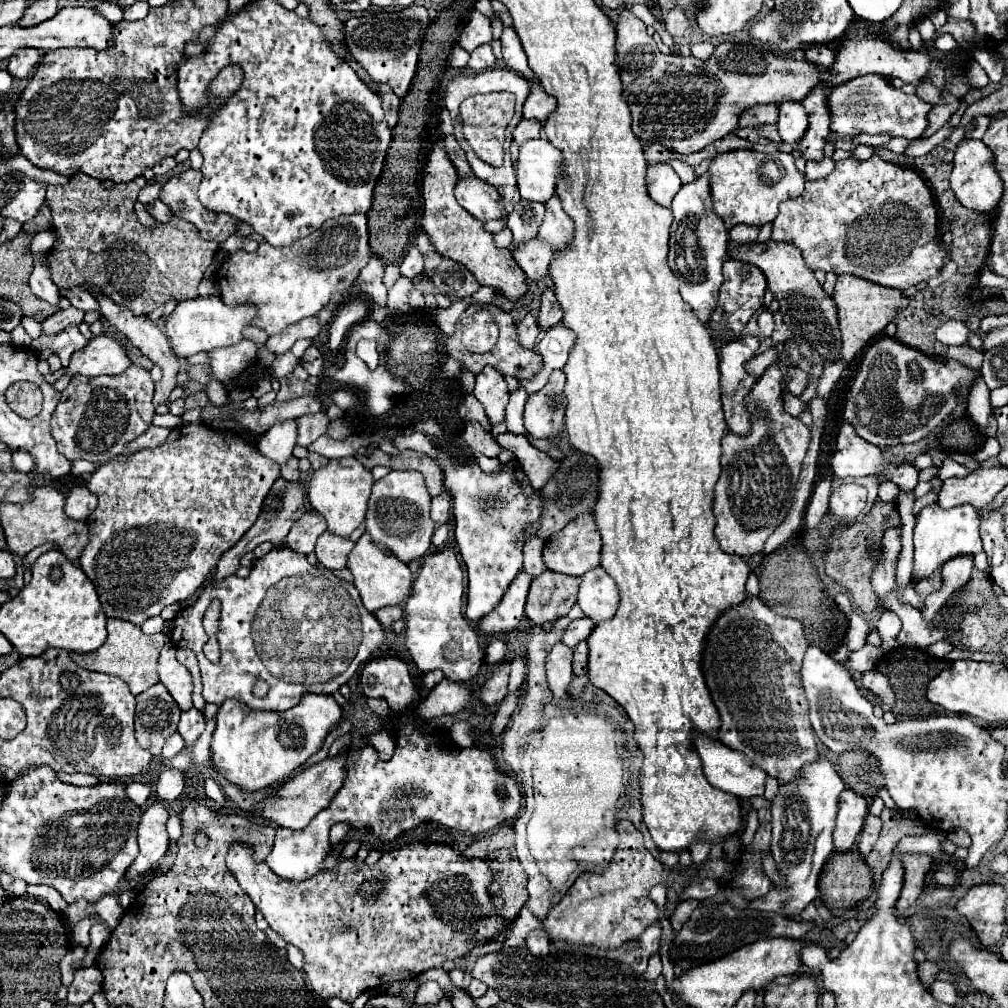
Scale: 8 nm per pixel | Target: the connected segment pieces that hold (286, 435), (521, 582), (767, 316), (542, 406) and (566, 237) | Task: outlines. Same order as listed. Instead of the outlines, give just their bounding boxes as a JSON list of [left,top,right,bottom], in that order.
[[259,419,297,465],[479,571,531,635],[759,311,775,337],[525,371,565,439],[539,195,573,251]]

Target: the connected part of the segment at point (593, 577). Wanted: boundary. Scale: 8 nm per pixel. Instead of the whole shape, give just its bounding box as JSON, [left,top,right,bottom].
[577,567,619,623]

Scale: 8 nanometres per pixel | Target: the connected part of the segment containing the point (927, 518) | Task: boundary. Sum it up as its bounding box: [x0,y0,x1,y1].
[913,503,983,577]

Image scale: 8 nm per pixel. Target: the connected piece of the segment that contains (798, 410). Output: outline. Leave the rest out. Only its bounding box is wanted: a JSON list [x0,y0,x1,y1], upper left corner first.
[782,382,808,418]

